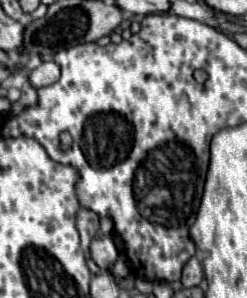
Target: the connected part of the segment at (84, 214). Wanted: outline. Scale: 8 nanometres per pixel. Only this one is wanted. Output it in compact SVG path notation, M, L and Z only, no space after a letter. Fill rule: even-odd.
M81 209L76 218L76 227L80 235L81 248L84 253L87 266L92 274L100 273L99 267L90 256L89 246L91 240L97 234L100 225L99 216L88 209Z

